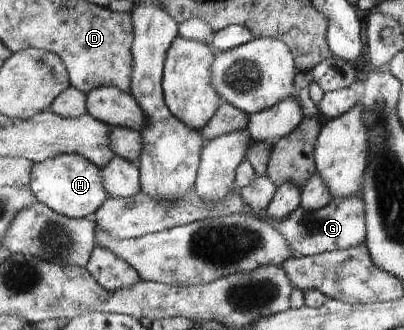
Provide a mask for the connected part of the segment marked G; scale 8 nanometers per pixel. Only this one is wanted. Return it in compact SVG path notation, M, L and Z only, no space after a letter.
M357 196L331 198L328 206L312 212L308 212L300 205L296 212L292 212L290 218L280 222L272 218L270 224L286 238L288 246L292 246L296 254L304 256L332 252L332 250L348 250L358 246L360 242L366 243L366 212L363 210L362 197Z

